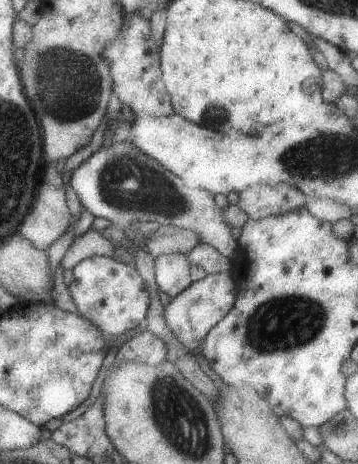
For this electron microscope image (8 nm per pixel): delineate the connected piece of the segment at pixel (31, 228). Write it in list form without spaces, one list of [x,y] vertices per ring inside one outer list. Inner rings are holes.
[[[46,182],[40,183],[36,188],[32,210],[19,227],[18,231],[38,250],[48,250],[74,224],[66,200],[66,185],[62,184],[62,188],[58,188]]]

